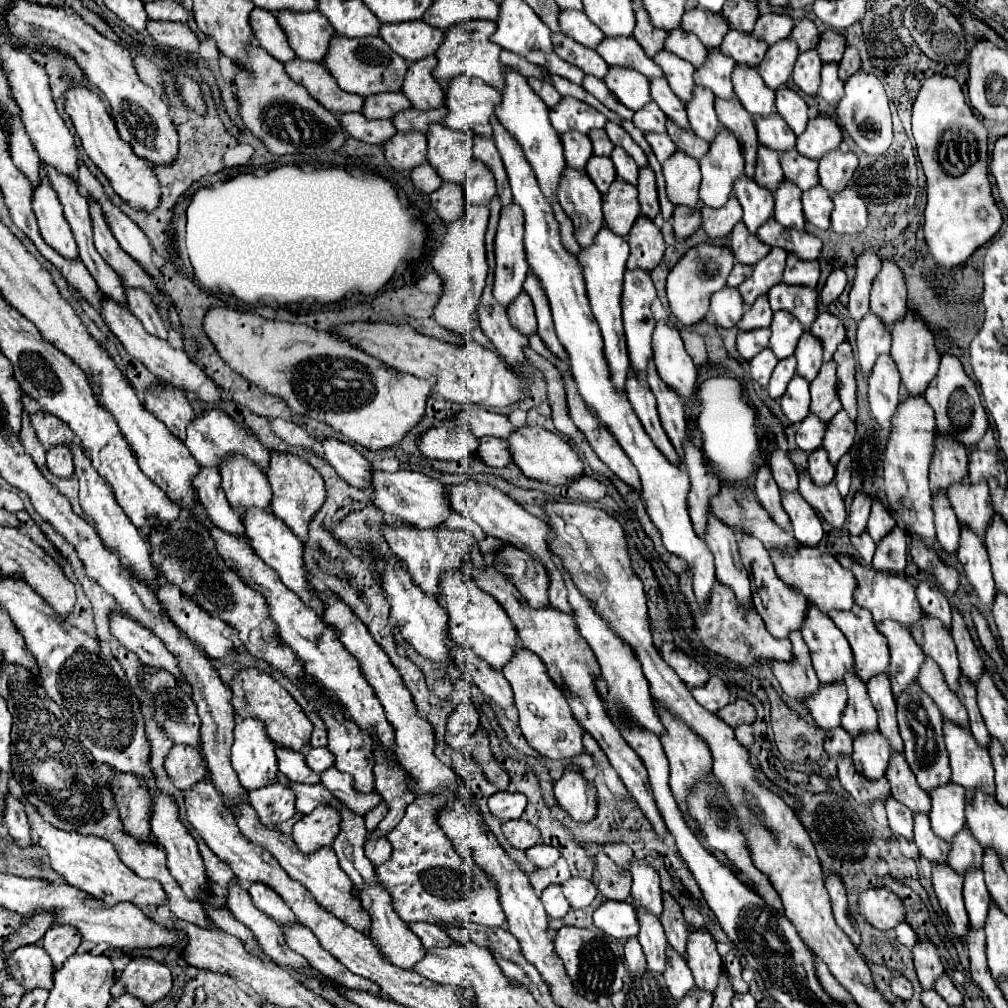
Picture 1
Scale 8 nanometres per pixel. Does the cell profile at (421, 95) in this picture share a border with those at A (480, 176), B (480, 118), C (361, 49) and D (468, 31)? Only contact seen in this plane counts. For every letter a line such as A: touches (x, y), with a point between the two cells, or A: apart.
A: apart
B: touches (444, 96)
C: touches (403, 77)
D: touches (433, 75)

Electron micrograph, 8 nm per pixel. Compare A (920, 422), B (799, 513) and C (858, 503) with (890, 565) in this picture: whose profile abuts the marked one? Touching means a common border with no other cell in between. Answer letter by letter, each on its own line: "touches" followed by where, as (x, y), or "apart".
A: touches (903, 528)
B: apart
C: apart

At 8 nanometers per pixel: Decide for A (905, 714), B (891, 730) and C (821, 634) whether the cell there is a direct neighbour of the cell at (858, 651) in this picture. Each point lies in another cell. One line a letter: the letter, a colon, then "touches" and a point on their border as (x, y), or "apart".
A: apart
B: touches (875, 675)
C: touches (846, 639)

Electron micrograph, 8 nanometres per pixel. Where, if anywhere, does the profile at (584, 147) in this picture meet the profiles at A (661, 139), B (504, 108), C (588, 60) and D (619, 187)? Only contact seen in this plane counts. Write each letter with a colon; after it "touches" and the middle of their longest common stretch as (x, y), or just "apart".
A: apart
B: touches (562, 149)
C: apart
D: apart

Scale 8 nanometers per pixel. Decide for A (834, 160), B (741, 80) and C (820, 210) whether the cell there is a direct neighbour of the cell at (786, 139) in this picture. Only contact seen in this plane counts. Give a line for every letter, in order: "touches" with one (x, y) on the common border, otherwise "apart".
A: apart
B: touches (764, 115)
C: apart

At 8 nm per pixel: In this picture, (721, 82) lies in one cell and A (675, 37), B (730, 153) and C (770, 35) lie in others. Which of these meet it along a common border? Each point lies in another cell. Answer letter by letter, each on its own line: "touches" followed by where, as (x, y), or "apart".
A: touches (703, 61)
B: apart
C: apart

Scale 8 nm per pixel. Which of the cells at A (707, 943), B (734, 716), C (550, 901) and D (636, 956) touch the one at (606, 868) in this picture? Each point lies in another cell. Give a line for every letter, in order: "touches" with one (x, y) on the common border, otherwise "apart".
A: apart
B: apart
C: apart
D: apart

